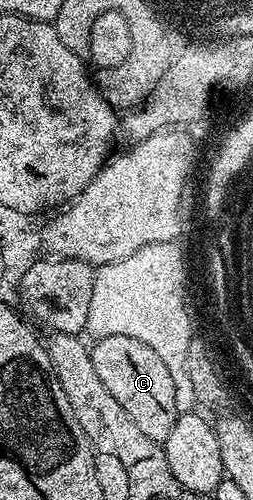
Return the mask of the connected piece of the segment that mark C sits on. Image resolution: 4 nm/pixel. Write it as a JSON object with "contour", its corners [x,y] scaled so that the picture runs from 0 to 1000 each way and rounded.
{"contour":[[[522,672],[391,676],[356,692],[356,710],[364,728],[379,728],[379,746],[411,760],[411,776],[458,792],[474,816],[522,832],[538,856],[605,884],[652,886],[711,822],[696,816],[696,768],[680,768],[680,744],[664,744],[648,720],[585,688],[553,688]]]}

